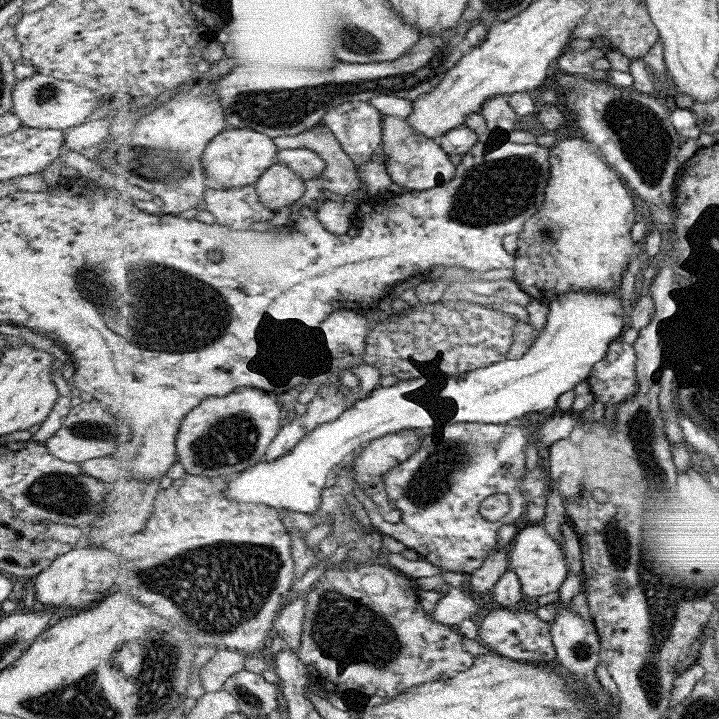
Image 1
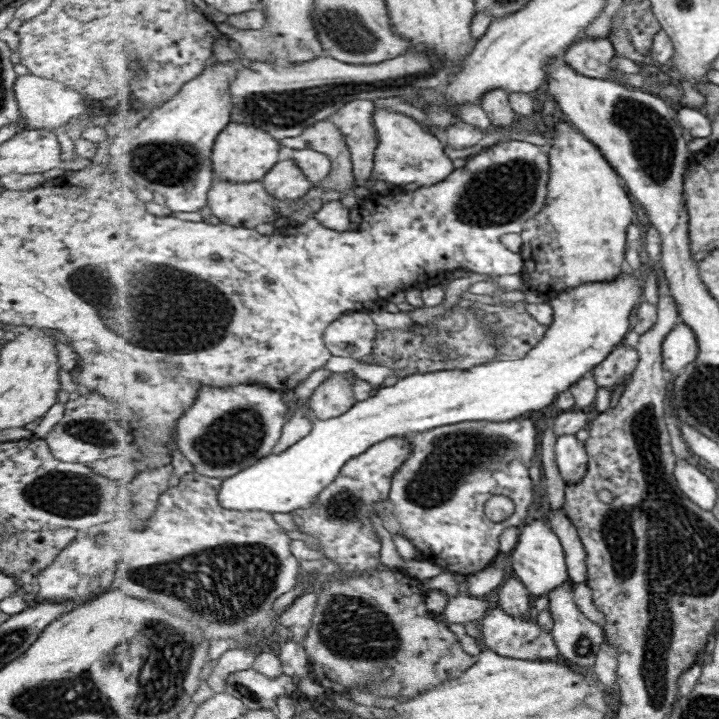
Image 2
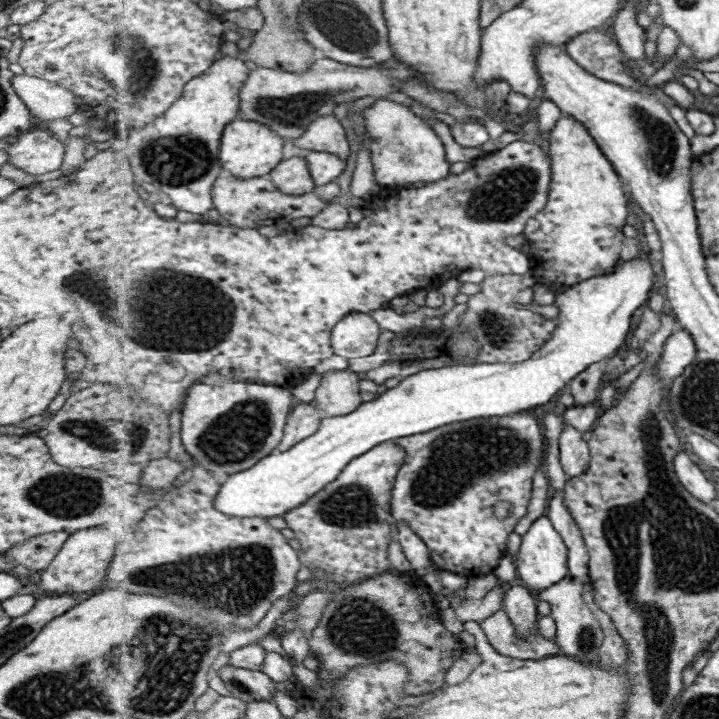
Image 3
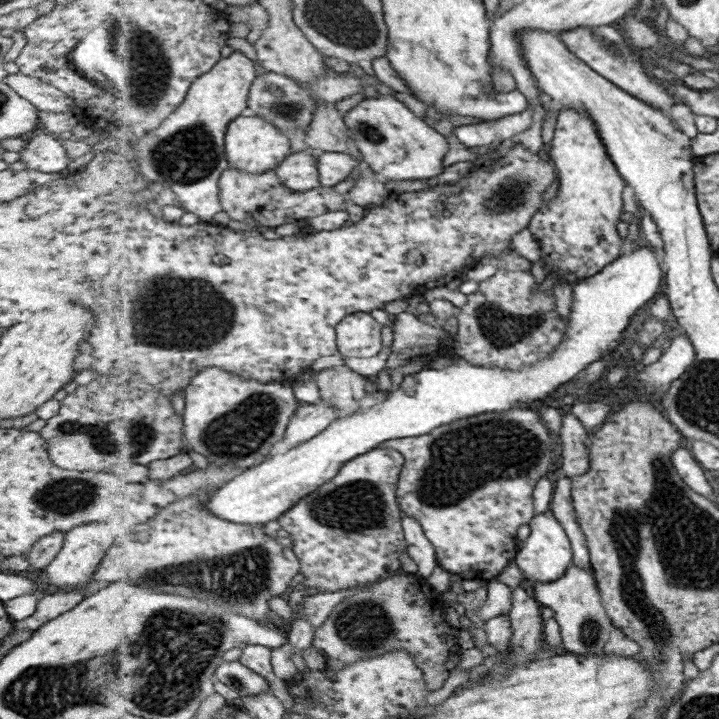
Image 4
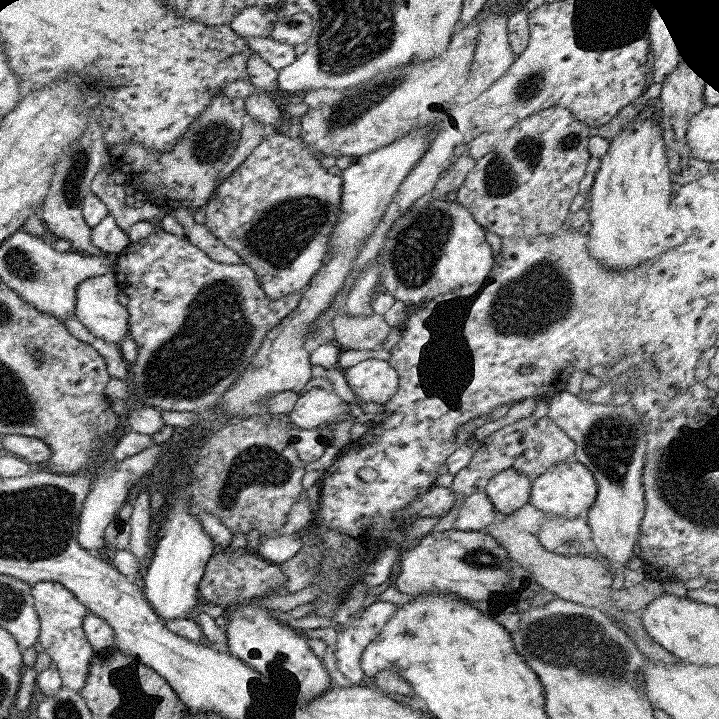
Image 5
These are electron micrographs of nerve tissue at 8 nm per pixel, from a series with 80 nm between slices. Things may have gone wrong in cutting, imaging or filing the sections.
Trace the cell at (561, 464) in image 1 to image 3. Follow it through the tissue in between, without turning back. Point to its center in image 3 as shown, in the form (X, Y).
(576, 454)

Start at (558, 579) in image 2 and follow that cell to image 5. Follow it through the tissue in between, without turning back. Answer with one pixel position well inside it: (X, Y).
(96, 309)

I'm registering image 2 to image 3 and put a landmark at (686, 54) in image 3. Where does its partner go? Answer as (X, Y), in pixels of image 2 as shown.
(686, 54)

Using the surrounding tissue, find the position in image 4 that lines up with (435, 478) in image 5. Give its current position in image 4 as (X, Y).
(361, 219)

